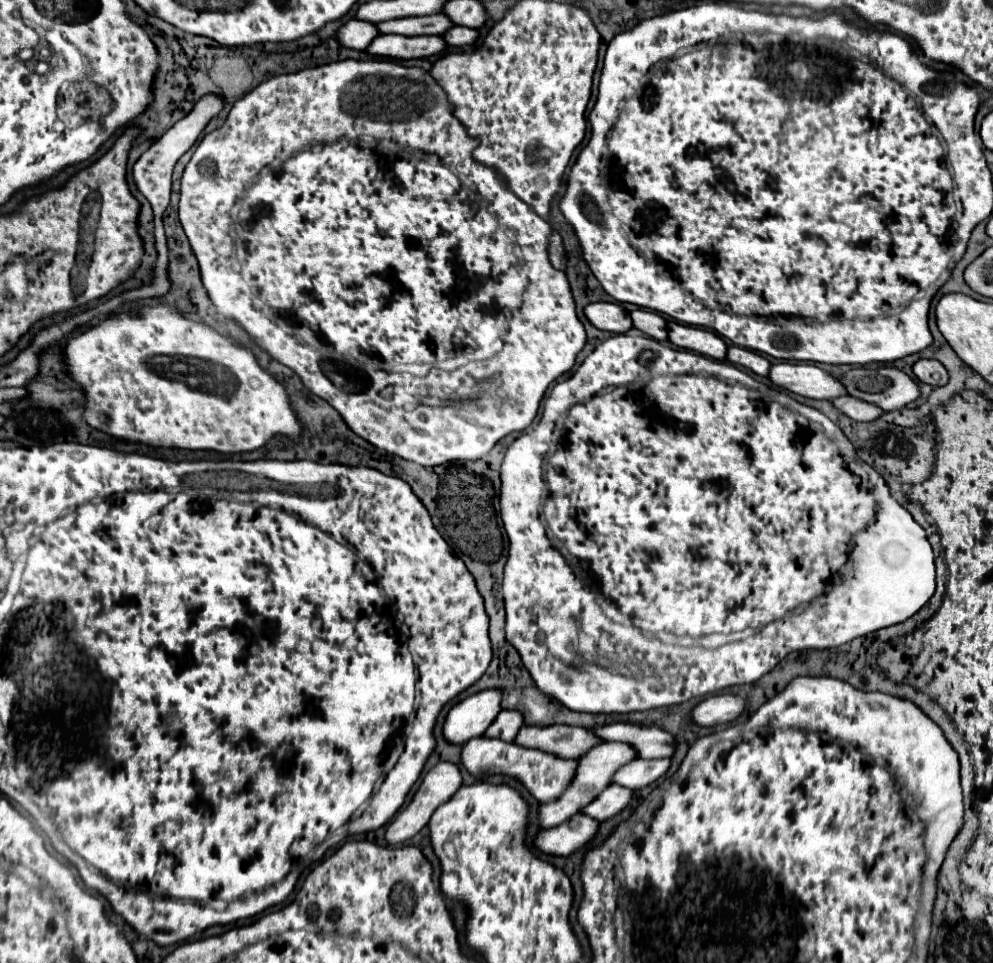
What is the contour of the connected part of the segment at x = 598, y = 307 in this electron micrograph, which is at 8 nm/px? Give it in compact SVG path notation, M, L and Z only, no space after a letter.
M612 302L588 304L584 308L584 314L594 328L610 334L624 334L632 328L632 320L620 304L612 304Z

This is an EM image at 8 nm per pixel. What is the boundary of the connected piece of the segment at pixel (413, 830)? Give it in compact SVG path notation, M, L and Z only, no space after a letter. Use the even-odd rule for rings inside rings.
M440 762L438 766L434 766L424 777L422 784L420 784L416 794L414 794L414 798L412 798L412 802L410 802L404 810L400 810L400 812L392 818L392 822L388 824L386 834L384 834L386 842L392 844L392 846L396 846L396 844L404 844L404 842L410 840L412 836L416 836L416 834L428 824L432 812L440 806L440 802L444 804L446 800L450 800L454 792L456 792L461 785L462 775L458 765L452 764L452 762Z

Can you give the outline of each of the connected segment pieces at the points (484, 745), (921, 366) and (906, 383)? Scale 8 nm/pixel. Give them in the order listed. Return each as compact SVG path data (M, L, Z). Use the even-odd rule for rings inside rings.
M484 736L472 738L470 742L466 742L462 746L460 760L462 760L462 766L476 780L480 780L484 774L502 774L502 776L514 778L538 802L556 800L564 792L564 788L568 786L568 782L572 780L574 770L576 770L576 760L562 760L562 758L556 758L556 756L540 752L540 750L522 748L522 746L516 746L514 742L504 742L504 740L498 740L498 738L484 738Z
M918 360L912 366L912 372L914 372L918 382L930 384L932 388L948 384L948 372L938 360Z
M892 366L854 368L848 370L840 382L848 396L876 404L882 412L900 410L920 396L916 380Z

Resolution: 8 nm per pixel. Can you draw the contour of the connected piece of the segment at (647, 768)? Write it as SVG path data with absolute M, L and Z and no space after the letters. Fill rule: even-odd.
M634 758L632 762L624 764L618 768L612 776L612 784L620 784L630 790L644 788L658 780L666 770L670 768L670 758L660 758L660 760L642 760Z

